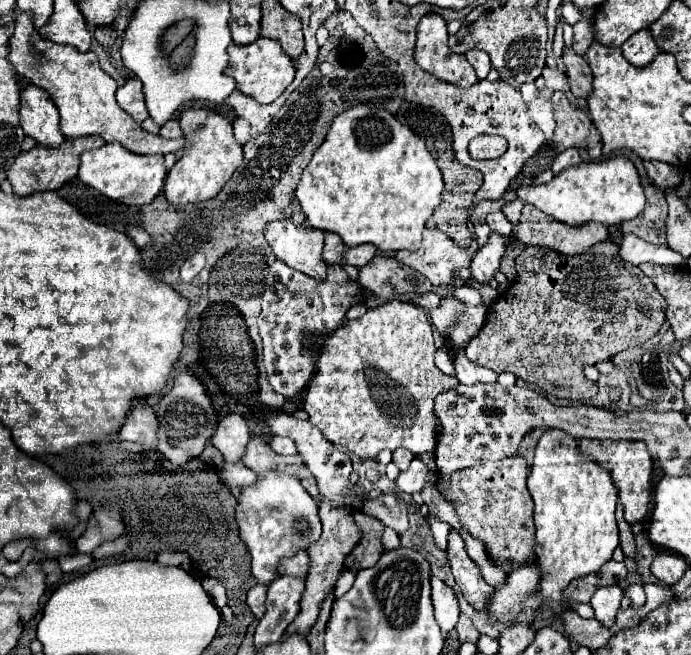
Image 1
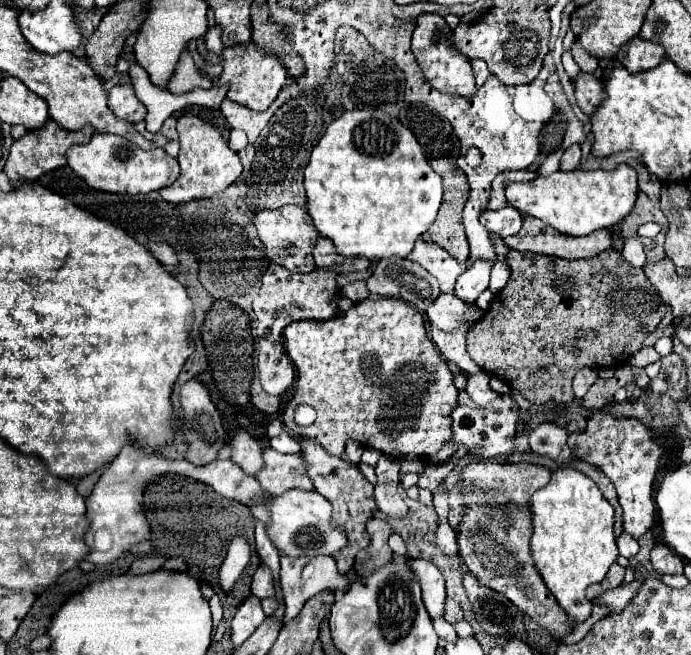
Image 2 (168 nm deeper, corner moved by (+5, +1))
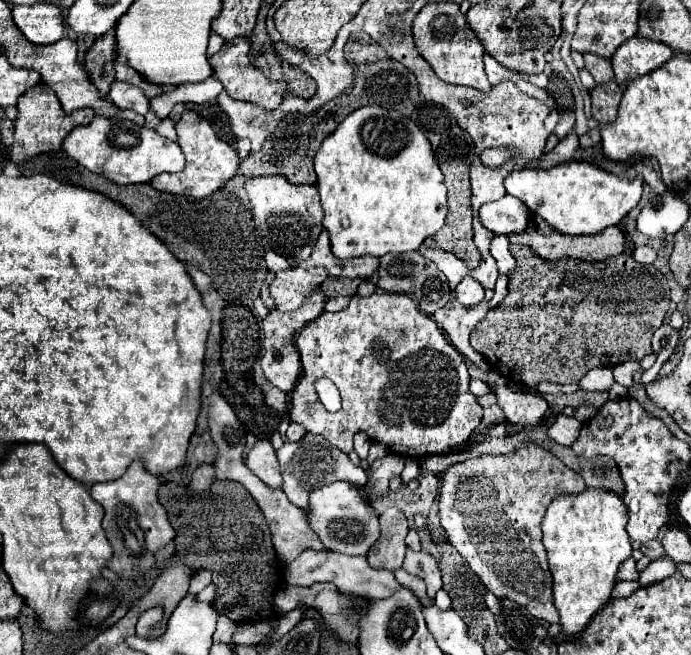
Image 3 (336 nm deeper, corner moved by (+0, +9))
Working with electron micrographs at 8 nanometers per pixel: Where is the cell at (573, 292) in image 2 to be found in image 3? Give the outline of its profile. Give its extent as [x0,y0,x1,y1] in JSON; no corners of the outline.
[471,245,669,391]

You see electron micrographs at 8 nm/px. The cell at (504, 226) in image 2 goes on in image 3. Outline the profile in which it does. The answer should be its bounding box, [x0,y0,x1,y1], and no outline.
[479,195,529,235]

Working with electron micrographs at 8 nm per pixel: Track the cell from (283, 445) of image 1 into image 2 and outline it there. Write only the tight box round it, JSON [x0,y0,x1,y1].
[270,433,300,453]

